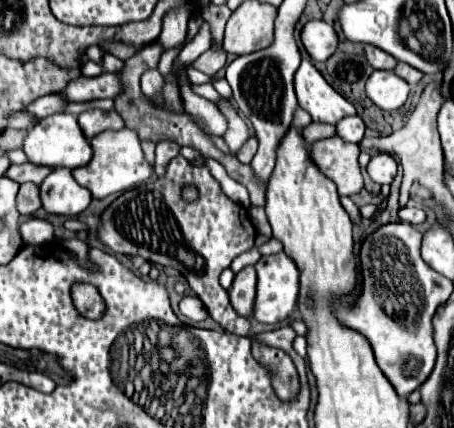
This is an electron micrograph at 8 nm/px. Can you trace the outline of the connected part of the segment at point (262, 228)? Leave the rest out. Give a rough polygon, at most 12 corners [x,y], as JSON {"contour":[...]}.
{"contour":[[251,206],[249,216],[255,230],[267,238],[271,226],[263,208]]}

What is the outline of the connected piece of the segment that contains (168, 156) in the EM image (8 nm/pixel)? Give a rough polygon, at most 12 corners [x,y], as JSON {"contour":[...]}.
{"contour":[[161,142],[155,150],[155,174],[179,154],[177,142]]}

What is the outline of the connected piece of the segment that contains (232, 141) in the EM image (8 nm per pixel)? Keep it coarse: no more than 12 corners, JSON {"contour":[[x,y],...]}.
{"contour":[[229,102],[219,104],[227,116],[229,130],[223,140],[237,156],[249,138],[247,124]]}

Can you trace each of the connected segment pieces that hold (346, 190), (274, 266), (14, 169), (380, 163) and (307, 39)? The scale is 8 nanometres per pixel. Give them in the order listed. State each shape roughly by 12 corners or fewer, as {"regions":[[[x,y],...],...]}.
{"regions":[[[339,136],[311,146],[339,196],[363,190],[359,146]],[[285,252],[261,256],[253,318],[291,320],[299,268]],[[19,164],[7,176],[19,184],[41,184],[53,168]],[[375,154],[367,172],[377,184],[391,184],[397,162],[391,154]],[[323,20],[307,22],[301,40],[317,62],[339,46],[335,28]]]}

